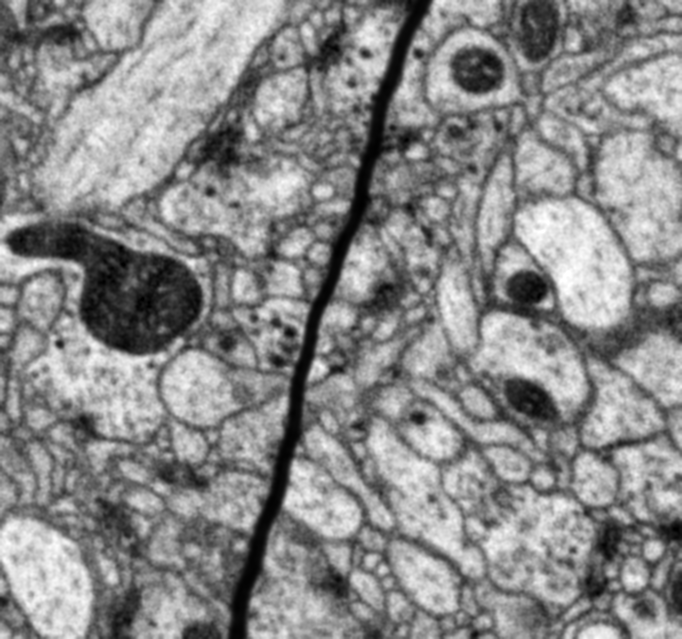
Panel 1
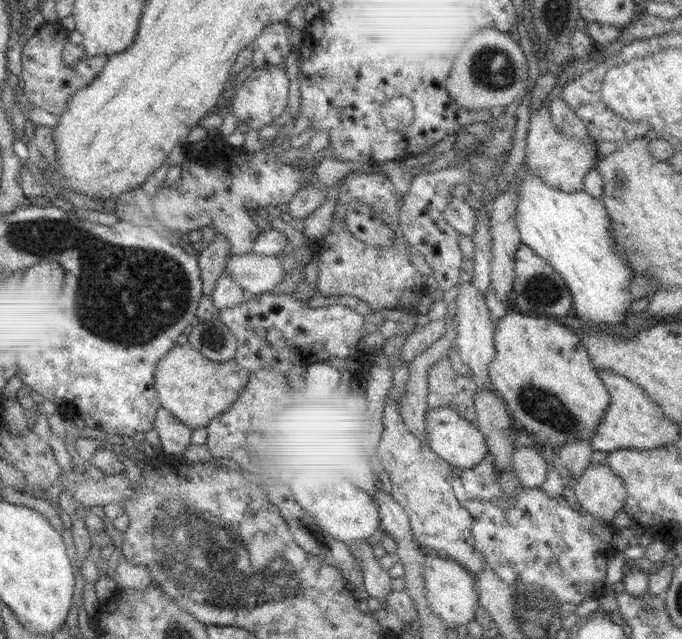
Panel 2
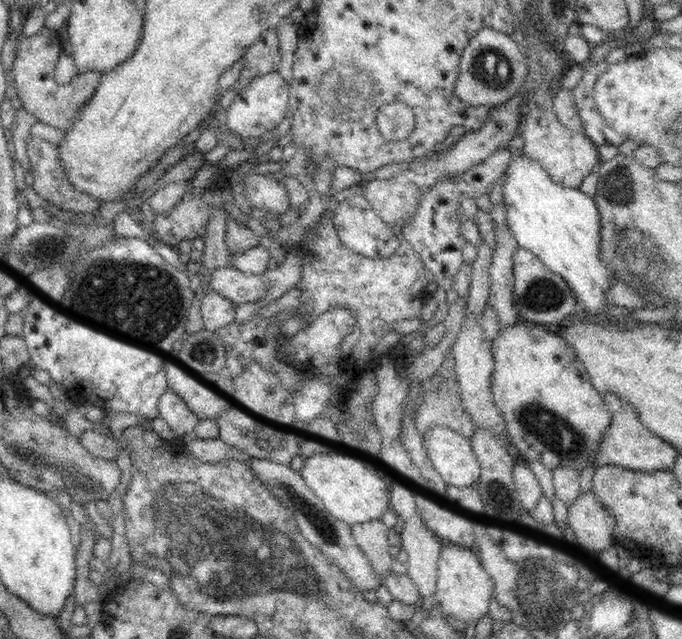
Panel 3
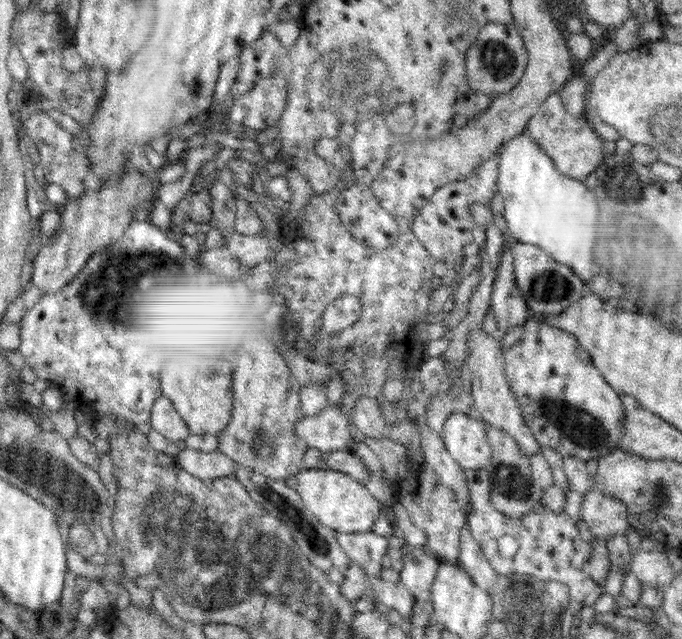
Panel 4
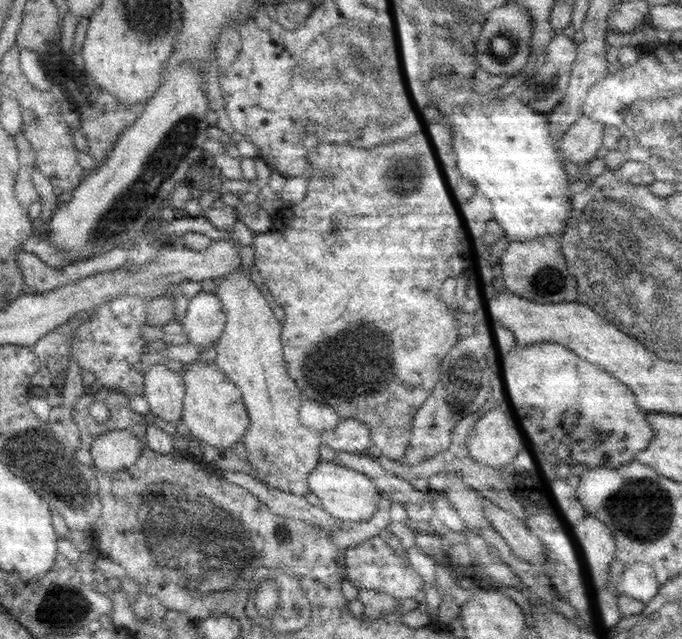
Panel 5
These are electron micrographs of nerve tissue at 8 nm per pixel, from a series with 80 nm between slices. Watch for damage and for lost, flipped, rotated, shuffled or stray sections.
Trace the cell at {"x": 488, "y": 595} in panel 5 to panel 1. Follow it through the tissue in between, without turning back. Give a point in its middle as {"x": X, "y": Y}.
{"x": 433, "y": 583}

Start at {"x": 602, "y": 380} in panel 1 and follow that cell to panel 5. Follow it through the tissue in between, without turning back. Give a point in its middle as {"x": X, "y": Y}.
{"x": 681, "y": 447}

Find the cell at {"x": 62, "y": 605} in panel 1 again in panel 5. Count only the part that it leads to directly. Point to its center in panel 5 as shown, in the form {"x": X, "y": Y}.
{"x": 7, "y": 522}

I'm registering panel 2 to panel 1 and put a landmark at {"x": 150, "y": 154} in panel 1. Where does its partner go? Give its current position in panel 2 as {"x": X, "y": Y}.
{"x": 140, "y": 151}

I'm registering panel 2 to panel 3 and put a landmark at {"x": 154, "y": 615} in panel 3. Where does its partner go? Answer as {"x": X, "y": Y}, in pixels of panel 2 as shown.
{"x": 149, "y": 626}

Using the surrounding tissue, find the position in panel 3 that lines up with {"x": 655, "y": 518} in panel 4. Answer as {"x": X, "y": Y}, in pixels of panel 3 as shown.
{"x": 645, "y": 538}

